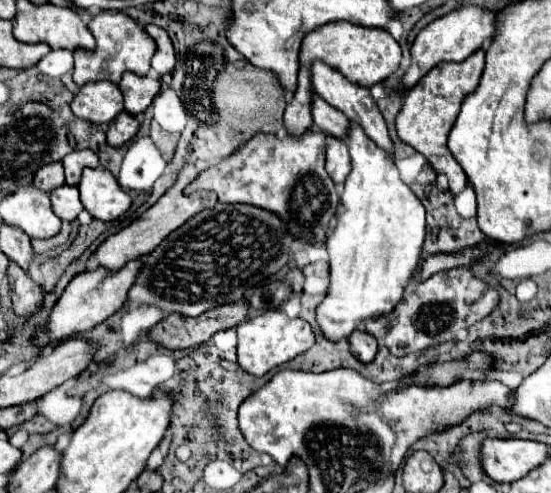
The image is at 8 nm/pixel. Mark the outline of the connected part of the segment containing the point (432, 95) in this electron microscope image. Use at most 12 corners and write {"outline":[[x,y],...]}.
{"outline":[[484,51],[440,63],[404,97],[398,137],[444,173],[466,173],[446,141],[460,101],[478,85]]}

